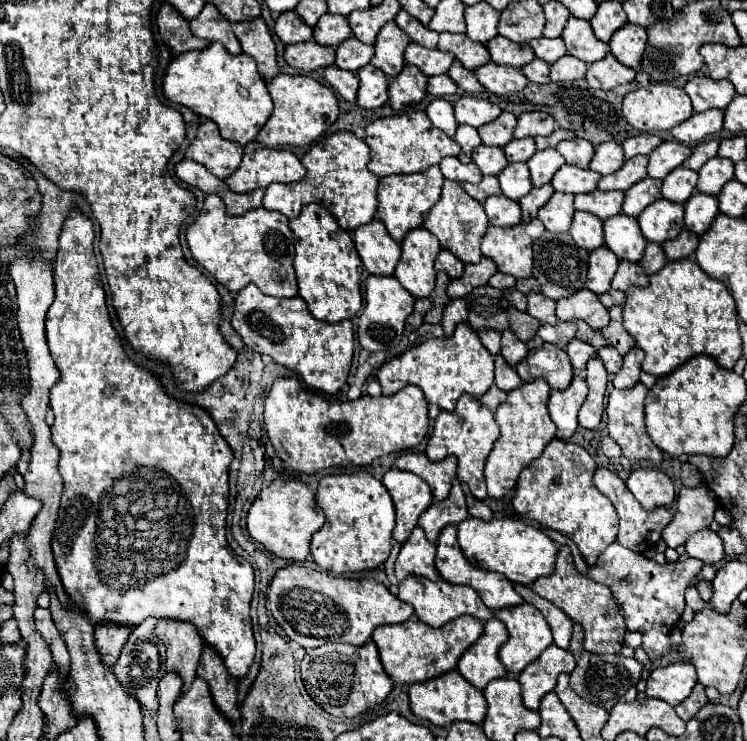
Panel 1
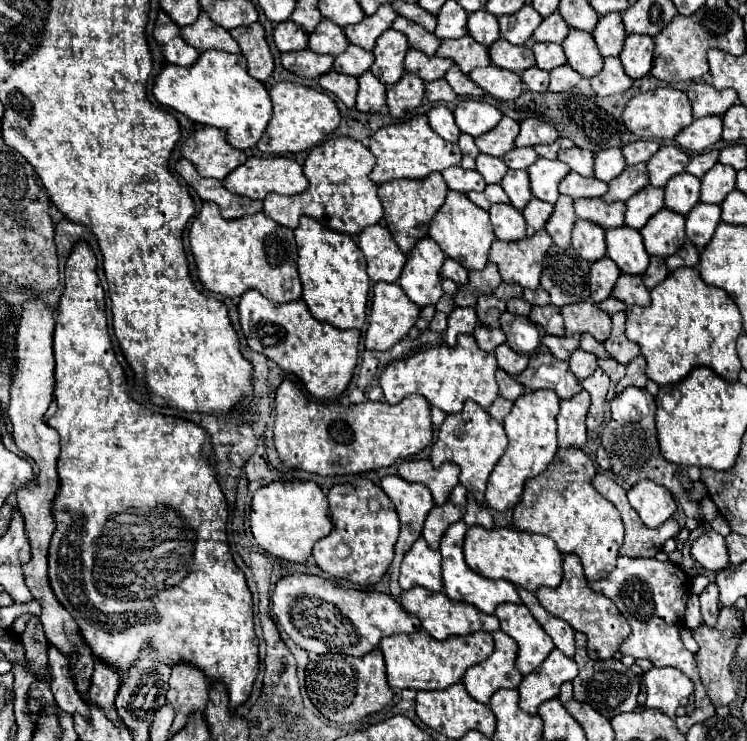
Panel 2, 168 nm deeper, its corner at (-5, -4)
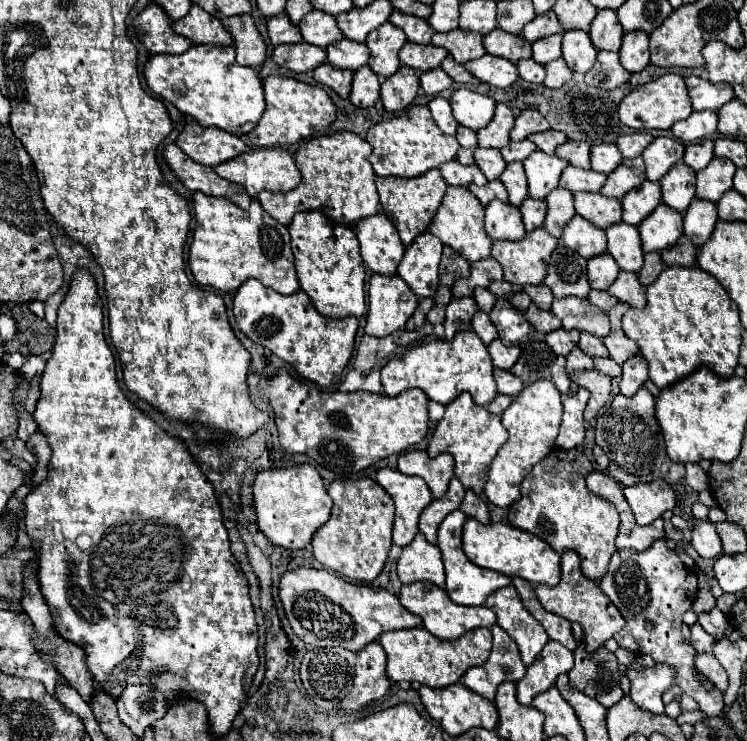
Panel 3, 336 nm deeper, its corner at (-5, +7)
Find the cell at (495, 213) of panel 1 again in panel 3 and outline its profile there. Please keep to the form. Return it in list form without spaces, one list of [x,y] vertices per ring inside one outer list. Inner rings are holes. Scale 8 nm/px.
[[[494,199],[490,205],[486,205],[486,233],[490,239],[522,239],[526,231],[522,225],[520,209]]]

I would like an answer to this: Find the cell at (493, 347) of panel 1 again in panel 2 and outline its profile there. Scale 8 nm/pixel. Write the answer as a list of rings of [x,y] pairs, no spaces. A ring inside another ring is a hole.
[[[478,326],[474,330],[474,338],[484,352],[494,352],[494,348],[506,340],[506,336],[500,328],[486,328],[486,326]]]

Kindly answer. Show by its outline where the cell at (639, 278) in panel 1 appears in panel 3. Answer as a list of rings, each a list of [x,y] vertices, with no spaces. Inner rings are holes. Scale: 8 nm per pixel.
[[[620,271],[618,279],[608,287],[608,291],[632,307],[644,307],[646,305],[646,287],[638,281],[636,273]]]

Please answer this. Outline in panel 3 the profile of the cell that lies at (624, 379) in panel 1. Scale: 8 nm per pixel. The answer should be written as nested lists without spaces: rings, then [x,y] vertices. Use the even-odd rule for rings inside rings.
[[[634,355],[622,367],[624,373],[620,377],[620,393],[632,397],[638,391],[638,387],[642,387],[648,379],[648,363],[642,355]]]

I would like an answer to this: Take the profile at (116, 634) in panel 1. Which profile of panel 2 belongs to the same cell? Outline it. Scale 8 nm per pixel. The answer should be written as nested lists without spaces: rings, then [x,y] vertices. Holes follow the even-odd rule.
[[[96,660],[92,686],[88,690],[88,700],[90,700],[90,704],[100,706],[106,712],[106,718],[110,718],[110,722],[114,722],[114,724],[122,724],[122,720],[116,716],[116,708],[114,708],[118,686],[120,686],[120,674]]]

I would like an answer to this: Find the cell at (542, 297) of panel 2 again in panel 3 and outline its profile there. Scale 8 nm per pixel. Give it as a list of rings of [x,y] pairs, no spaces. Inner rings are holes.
[[[524,285],[524,291],[532,297],[532,301],[540,307],[540,309],[550,309],[550,305],[552,305],[552,299],[554,299],[554,295],[552,295],[552,291],[548,289],[548,285]]]

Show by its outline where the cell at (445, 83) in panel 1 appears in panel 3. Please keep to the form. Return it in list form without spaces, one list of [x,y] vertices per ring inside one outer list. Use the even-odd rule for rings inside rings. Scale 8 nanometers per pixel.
[[[438,67],[438,69],[434,69],[434,71],[426,71],[426,73],[422,73],[420,75],[420,85],[422,85],[422,89],[428,93],[428,95],[438,95],[438,93],[442,93],[444,89],[448,89],[448,87],[452,87],[452,79]]]

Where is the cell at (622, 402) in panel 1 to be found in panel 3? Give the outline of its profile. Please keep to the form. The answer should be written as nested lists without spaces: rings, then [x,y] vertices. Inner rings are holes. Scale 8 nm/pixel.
[[[644,385],[632,397],[624,397],[622,393],[618,393],[610,403],[608,413],[598,415],[596,443],[610,459],[608,475],[612,475],[622,485],[650,483],[654,479],[664,479],[666,483],[674,485],[684,477],[684,465],[672,461],[666,455],[660,425],[654,417],[654,397]]]

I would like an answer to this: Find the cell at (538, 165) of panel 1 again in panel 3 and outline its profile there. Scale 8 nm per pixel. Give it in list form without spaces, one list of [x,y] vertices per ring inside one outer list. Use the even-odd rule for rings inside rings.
[[[540,149],[534,151],[526,161],[526,177],[528,177],[528,193],[536,199],[544,199],[552,189],[558,187],[560,173],[566,169],[568,161],[558,155],[542,153]]]

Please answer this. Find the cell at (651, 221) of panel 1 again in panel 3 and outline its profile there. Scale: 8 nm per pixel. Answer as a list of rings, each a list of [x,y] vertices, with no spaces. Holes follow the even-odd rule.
[[[660,203],[658,209],[638,225],[638,231],[644,253],[670,249],[670,245],[674,245],[682,235],[682,213]]]

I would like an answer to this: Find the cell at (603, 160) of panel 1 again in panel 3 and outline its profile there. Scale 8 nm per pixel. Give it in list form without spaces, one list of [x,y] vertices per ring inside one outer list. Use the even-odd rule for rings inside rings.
[[[600,143],[592,147],[590,161],[592,161],[594,171],[608,175],[622,163],[622,153],[618,153],[616,143]]]

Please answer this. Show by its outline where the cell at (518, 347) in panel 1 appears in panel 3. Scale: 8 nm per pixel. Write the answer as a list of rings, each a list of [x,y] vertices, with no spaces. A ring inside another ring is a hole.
[[[494,339],[488,345],[488,351],[490,351],[494,367],[500,367],[500,369],[510,369],[518,361],[518,357],[520,357],[520,347],[516,347],[516,345],[508,347],[500,339]]]

